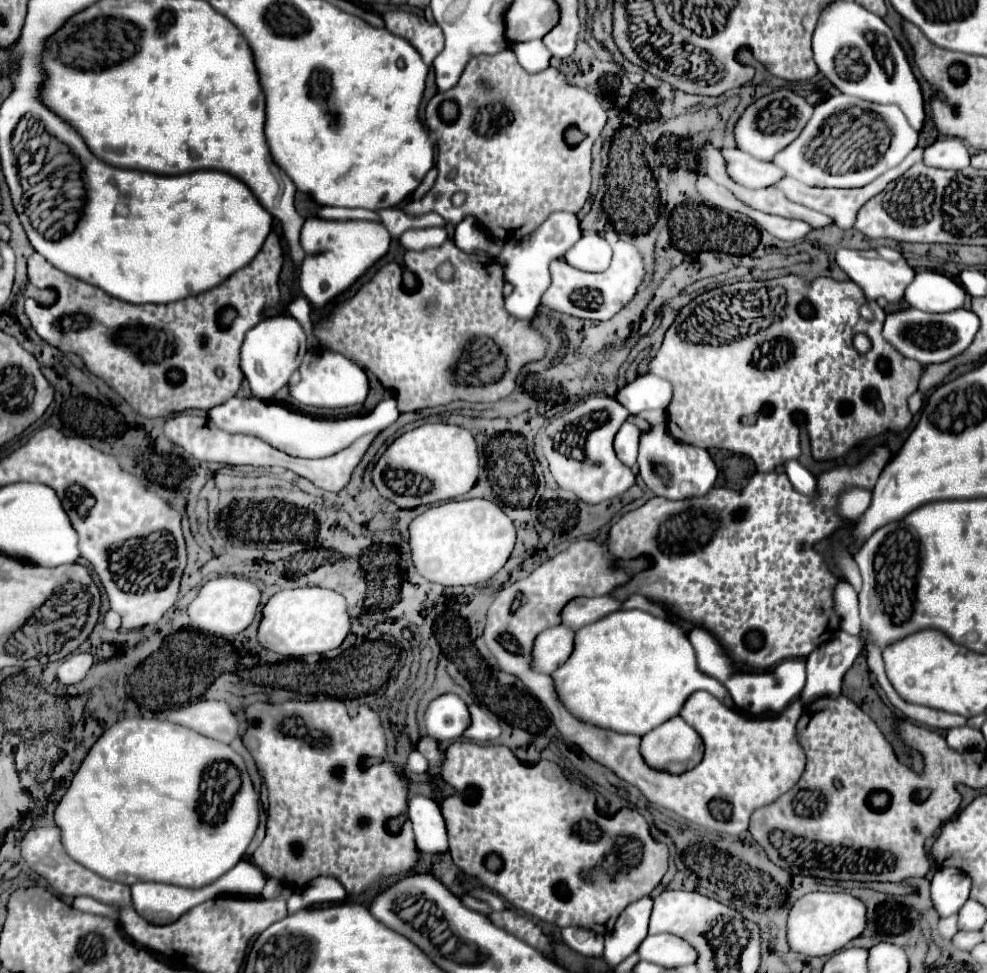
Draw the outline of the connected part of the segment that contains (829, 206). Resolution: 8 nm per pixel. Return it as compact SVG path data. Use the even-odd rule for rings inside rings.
M916 147L912 153L908 153L908 157L906 157L898 167L886 171L884 175L880 175L878 179L874 179L872 183L868 183L866 187L860 187L860 189L820 189L820 187L808 187L808 185L800 183L800 181L796 181L796 179L790 179L790 177L784 177L784 179L778 181L774 187L782 189L784 195L786 195L790 201L794 201L794 203L800 203L800 205L804 205L804 207L810 207L810 209L814 209L814 211L820 211L820 213L830 215L840 229L852 229L854 223L856 223L856 215L858 215L860 207L862 207L868 199L872 199L874 195L878 195L890 181L898 179L904 171L908 171L908 169L910 169L914 163L918 163L918 161L922 161L922 149L920 149L920 147Z

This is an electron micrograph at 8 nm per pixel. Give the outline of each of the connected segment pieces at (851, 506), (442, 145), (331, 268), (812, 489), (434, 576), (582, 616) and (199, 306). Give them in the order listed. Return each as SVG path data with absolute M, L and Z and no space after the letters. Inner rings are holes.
M848 487L838 495L838 513L846 519L858 519L870 505L870 491L862 487Z
M510 49L500 51L498 55L478 55L474 57L460 81L444 91L436 93L424 111L424 123L428 127L428 133L434 133L436 139L436 169L438 177L432 185L432 189L422 199L412 199L406 205L402 205L402 211L406 215L426 215L430 211L436 211L442 215L448 223L456 225L464 217L476 217L478 223L498 239L522 239L530 235L536 227L540 227L550 213L554 211L570 211L578 213L582 205L588 199L590 191L590 163L592 163L592 143L600 135L606 113L600 107L598 99L570 83L566 83L564 75L556 71L554 67L544 69L542 73L528 73L522 71L518 65L514 53ZM482 81L490 83L490 89L482 89ZM442 101L454 101L458 103L458 119L452 123L446 123L440 119L438 107ZM568 127L578 127L588 137L580 141L578 145L568 145L564 141L564 131ZM454 193L466 193L466 201L460 207L454 207L450 203L450 197Z
M312 217L312 237L300 239L304 253L310 255L310 283L300 283L302 293L314 307L324 307L336 295L346 291L380 257L388 253L390 233L382 223L372 221L324 221Z
M788 461L786 463L786 475L790 479L790 483L794 485L796 491L800 491L802 495L814 497L817 489L817 479L807 469L804 469L798 461Z
M454 499L428 507L410 527L410 551L416 571L438 585L476 585L488 581L502 569L516 541L516 529L512 519L504 511L486 499Z
M610 595L606 597L578 597L572 599L572 603L568 603L562 609L562 625L570 627L570 629L580 629L588 623L598 621L600 617L618 611L620 609L620 601L612 599Z
M272 231L266 237L260 253L252 259L252 263L248 263L246 267L232 273L218 287L214 287L206 293L200 293L200 295L180 299L176 303L168 303L168 305L132 305L132 303L124 303L124 301L118 301L118 299L106 295L104 291L100 291L94 285L88 285L80 279L74 279L74 277L58 271L42 255L34 253L28 259L28 281L40 289L44 289L44 287L56 289L58 299L50 307L40 307L34 299L26 299L24 313L30 319L32 329L46 343L50 343L52 347L56 347L64 353L76 353L78 357L82 357L86 369L92 375L96 375L98 379L102 379L110 389L114 389L136 413L140 413L144 417L166 417L170 413L180 413L184 409L204 409L206 411L236 395L240 381L242 381L240 345L242 345L244 333L262 319L264 307L278 303L278 297L280 297L278 275L280 275L282 263L284 263L284 251L282 251L276 231ZM132 323L138 323L140 327L148 327L148 323L150 323L156 329L162 327L162 331L174 333L174 355L162 359L160 363L144 363L142 359L138 359L138 355L130 347L122 345L122 343L130 343ZM170 369L182 371L184 379L180 383L172 383L168 379Z

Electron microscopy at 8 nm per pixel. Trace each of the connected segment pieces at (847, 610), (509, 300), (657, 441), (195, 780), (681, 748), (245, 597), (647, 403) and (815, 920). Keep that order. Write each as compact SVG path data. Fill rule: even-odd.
M838 581L834 587L834 611L844 621L846 633L860 631L860 617L858 617L858 595L848 581Z
M510 291L510 295L504 297L504 307L510 315L518 319L534 319L538 309L538 295L528 295L528 291Z
M652 425L648 431L642 433L638 465L640 465L640 477L644 479L646 487L654 495L660 495L664 499L702 497L714 487L718 477L718 469L710 459L708 451L676 441L666 429L666 425Z
M144 717L116 721L92 745L80 769L74 773L70 787L56 805L54 823L60 829L66 853L100 877L126 885L170 883L198 889L214 883L242 859L258 827L258 795L244 763L236 763L242 783L240 791L232 797L232 805L224 821L218 822L216 827L210 827L202 823L200 815L196 813L200 797L198 787L204 769L216 759L228 759L228 753L230 761L234 761L236 753L226 745L170 721Z
M676 715L642 737L640 753L648 767L676 775L676 773L686 773L700 763L704 755L704 745L700 735L682 717Z
M218 577L200 587L196 599L188 605L188 617L194 627L208 631L212 635L220 635L220 637L236 635L252 623L258 603L260 603L260 589L252 581L244 577Z
M642 375L636 381L628 383L616 395L618 403L622 403L632 415L638 415L646 409L666 409L672 399L670 383L658 379L654 375Z
M808 893L800 897L786 923L786 939L792 951L804 955L832 955L842 949L850 939L858 937L866 925L866 907L860 899L848 893Z

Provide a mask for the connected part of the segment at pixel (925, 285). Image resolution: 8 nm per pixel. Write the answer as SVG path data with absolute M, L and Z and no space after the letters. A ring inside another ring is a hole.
M934 271L916 273L914 281L906 287L904 299L910 307L928 313L954 311L964 305L966 291L950 277Z

